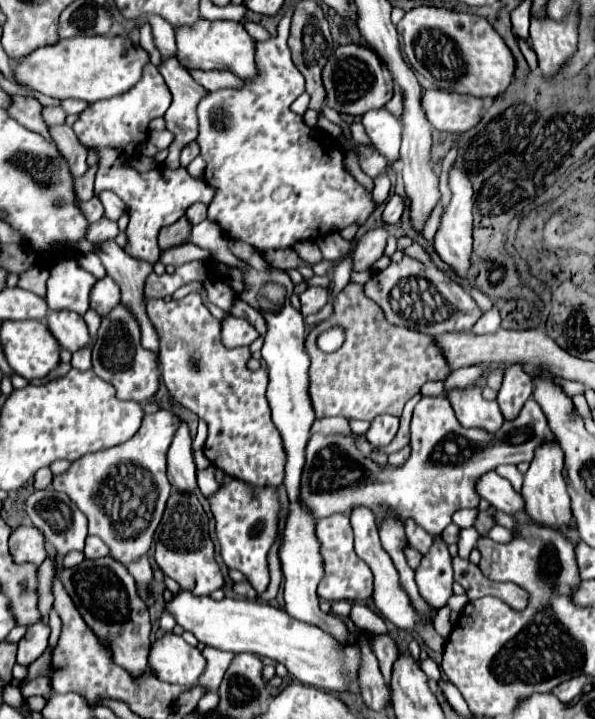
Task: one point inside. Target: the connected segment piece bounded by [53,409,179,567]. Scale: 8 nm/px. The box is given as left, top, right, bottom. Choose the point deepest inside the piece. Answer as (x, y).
(122, 490)

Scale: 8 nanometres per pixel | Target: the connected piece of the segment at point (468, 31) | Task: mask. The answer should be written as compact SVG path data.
M421 5L405 13L397 31L401 35L399 39L405 61L415 71L423 89L497 99L513 81L515 59L503 37L483 17L457 13L445 7Z

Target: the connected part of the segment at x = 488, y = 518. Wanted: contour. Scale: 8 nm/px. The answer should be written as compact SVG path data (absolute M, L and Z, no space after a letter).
M493 507L489 509L489 511L479 511L479 517L477 517L477 521L475 521L475 529L481 533L481 535L485 535L485 531L489 531L493 525L495 525L495 521L493 521Z

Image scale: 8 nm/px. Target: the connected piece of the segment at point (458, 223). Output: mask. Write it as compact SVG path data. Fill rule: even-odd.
M451 169L449 171L449 187L453 191L453 199L449 203L449 207L443 211L441 217L441 227L435 235L435 251L441 257L443 263L447 263L457 277L465 279L471 267L471 229L473 229L473 189L471 189L471 181L469 177L459 171L459 169Z

